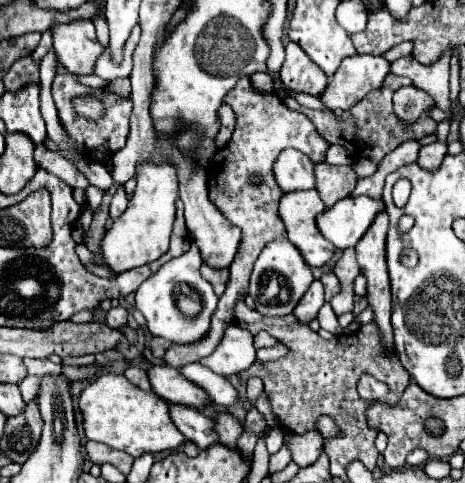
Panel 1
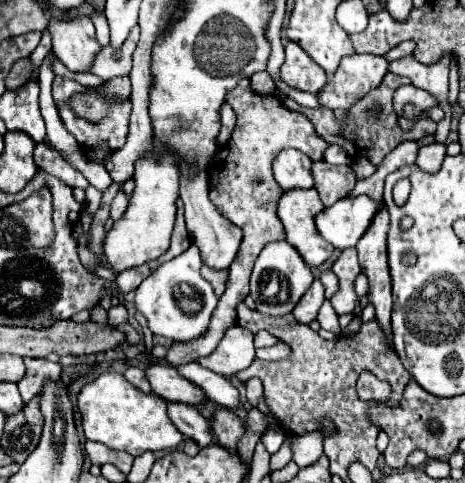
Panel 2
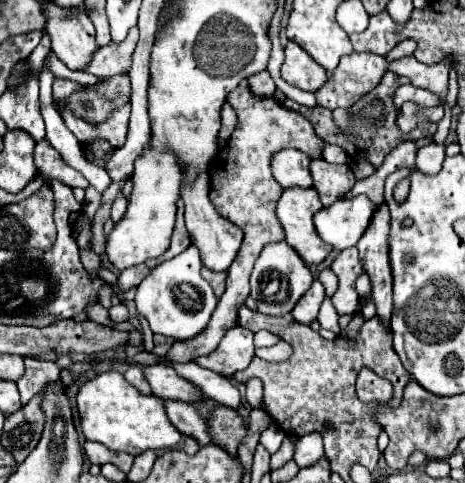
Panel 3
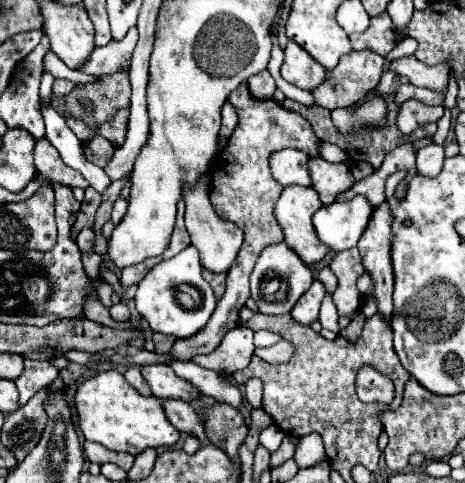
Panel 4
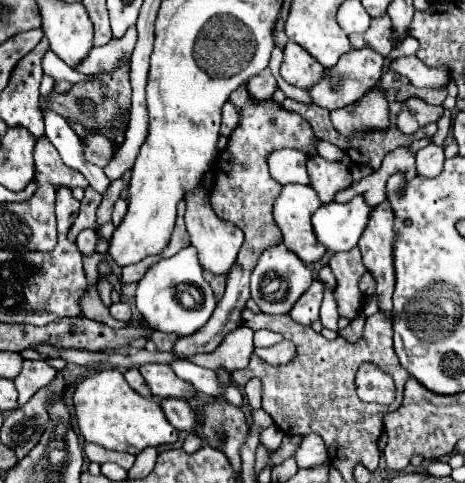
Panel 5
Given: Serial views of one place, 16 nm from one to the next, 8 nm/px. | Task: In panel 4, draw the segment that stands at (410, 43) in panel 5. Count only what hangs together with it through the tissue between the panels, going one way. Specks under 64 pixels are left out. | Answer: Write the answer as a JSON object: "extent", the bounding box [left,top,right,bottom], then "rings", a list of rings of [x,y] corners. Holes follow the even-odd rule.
{"extent":[386,38,416,62],"rings":[[[406,38],[406,40],[402,40],[398,46],[394,46],[394,50],[386,56],[386,60],[388,62],[392,62],[392,60],[398,60],[398,58],[402,58],[402,56],[412,56],[414,52],[416,52],[416,40],[410,40],[410,38]]]}

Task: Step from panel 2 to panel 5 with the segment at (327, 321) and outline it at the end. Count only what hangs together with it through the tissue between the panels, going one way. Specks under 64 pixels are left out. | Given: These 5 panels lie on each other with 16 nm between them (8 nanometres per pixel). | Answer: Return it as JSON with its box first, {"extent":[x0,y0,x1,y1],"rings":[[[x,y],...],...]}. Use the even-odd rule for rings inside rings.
{"extent":[320,290,338,332],"rings":[[[326,290],[326,294],[324,294],[324,302],[320,308],[320,322],[324,328],[338,332],[338,308],[336,308],[332,290]]]}

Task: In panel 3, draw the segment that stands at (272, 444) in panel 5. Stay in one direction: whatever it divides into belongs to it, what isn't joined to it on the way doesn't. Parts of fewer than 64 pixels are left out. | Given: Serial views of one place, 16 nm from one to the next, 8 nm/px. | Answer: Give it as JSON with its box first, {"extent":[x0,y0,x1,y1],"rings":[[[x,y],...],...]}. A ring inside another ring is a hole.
{"extent":[260,424,284,454],"rings":[[[271,424],[262,434],[260,435],[260,443],[268,450],[270,454],[276,452],[284,440],[284,430],[276,424]]]}

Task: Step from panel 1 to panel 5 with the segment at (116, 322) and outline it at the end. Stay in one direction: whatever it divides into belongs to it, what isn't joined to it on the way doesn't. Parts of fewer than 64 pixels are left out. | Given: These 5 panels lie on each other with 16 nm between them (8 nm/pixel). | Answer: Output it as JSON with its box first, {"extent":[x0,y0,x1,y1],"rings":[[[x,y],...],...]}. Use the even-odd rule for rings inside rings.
{"extent":[110,302,130,322],"rings":[[[116,302],[116,304],[112,304],[110,306],[110,314],[112,314],[112,318],[116,318],[116,320],[122,320],[122,322],[128,322],[130,320],[130,306],[128,306],[128,302]]]}

